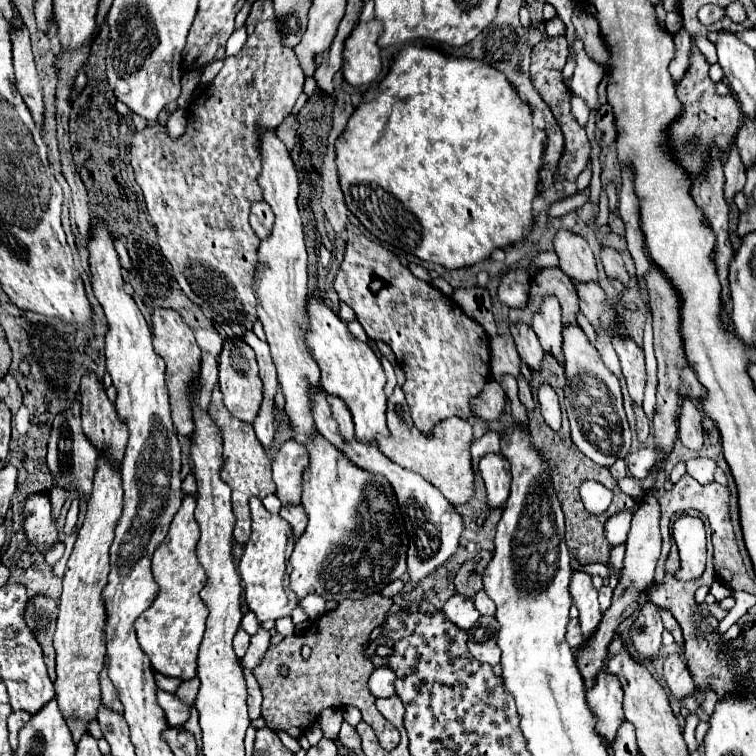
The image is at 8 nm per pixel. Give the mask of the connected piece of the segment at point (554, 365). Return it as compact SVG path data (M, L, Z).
M545 355L543 359L543 369L541 371L533 371L533 381L531 381L531 389L537 393L539 385L547 383L551 385L559 397L563 397L563 389L565 389L565 373L563 373L563 365L557 363L551 355Z

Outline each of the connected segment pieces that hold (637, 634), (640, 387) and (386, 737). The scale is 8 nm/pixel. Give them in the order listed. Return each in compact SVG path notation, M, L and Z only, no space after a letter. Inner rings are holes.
M647 601L641 609L637 619L633 621L633 625L629 627L629 635L631 641L637 649L637 653L641 653L643 657L655 661L661 653L661 633L663 633L663 623L659 617L659 607L651 601Z
M615 337L613 347L619 355L623 377L625 377L629 395L633 399L633 411L637 419L637 439L641 443L647 441L649 435L649 421L643 413L643 391L645 391L645 359L643 359L643 349L631 339L631 337Z
M379 593L359 601L343 601L335 611L327 611L321 619L313 621L301 635L291 635L279 645L269 645L265 659L253 669L253 675L263 691L261 715L267 721L267 727L283 729L291 737L299 737L317 721L323 709L343 709L353 705L363 713L363 721L373 727L383 749L395 749L399 745L399 733L375 707L375 697L371 697L371 691L367 689L367 681L375 671L375 665L365 657L371 643L369 635L385 621L385 613L391 609L391 605L393 599ZM303 645L311 647L311 657L307 661L301 657ZM281 667L287 667L287 675L281 675Z

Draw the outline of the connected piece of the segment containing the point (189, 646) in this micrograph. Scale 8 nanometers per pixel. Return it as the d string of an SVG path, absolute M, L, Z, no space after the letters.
M193 495L183 497L181 509L175 513L165 541L153 553L153 577L159 585L159 593L155 595L151 607L135 621L137 641L143 653L147 653L151 659L153 669L169 677L179 677L183 681L195 677L197 673L195 657L207 619L207 607L199 597L207 575L195 557L195 545L199 539L199 529L193 515L195 503L197 501Z

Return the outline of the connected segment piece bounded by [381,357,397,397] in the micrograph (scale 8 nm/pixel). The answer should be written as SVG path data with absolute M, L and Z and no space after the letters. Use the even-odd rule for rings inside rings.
M383 357L381 359L381 365L383 365L383 369L385 369L385 375L387 375L387 385L385 385L385 393L387 393L387 397L391 397L393 395L393 389L397 387L397 379L395 379L395 371L393 371L393 365Z

